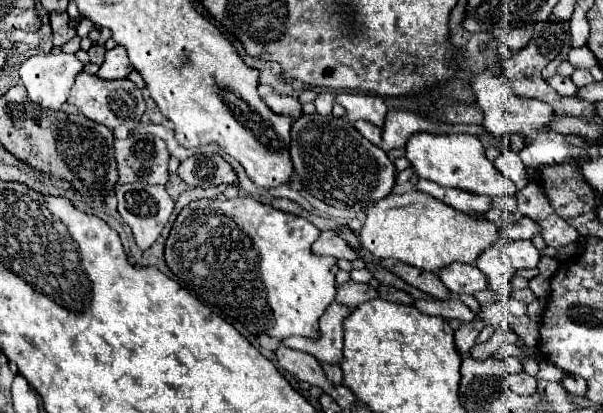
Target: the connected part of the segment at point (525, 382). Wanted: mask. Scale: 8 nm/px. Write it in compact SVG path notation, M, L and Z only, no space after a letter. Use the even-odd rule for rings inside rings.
M511 374L507 376L507 384L519 396L531 396L537 392L537 380L527 374Z

